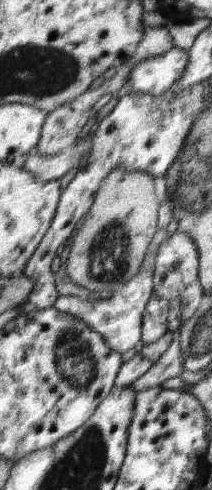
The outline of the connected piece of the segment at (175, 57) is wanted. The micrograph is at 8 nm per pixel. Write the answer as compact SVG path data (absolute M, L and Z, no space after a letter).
M174 46L159 56L142 60L129 73L127 83L133 92L162 95L184 76L189 60L189 50Z

